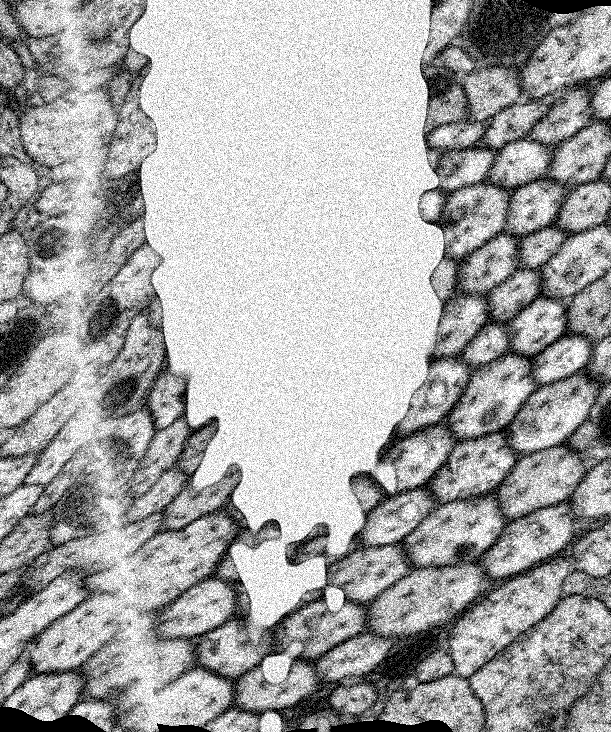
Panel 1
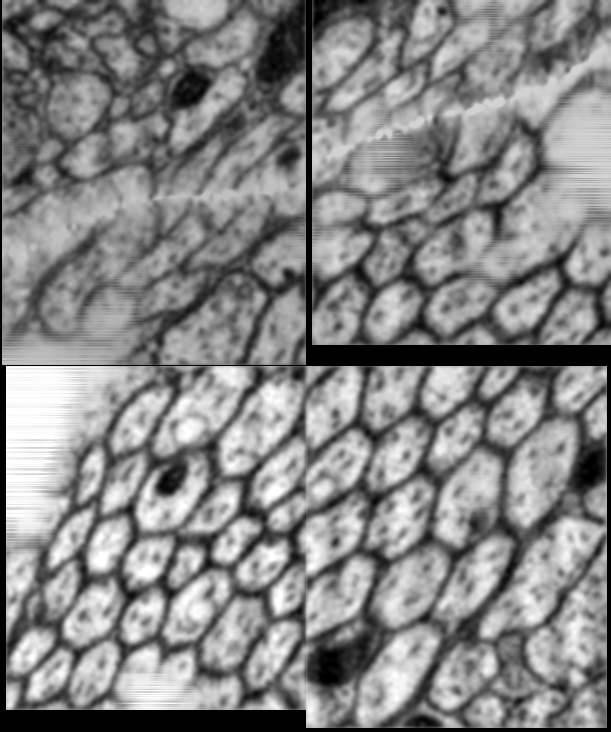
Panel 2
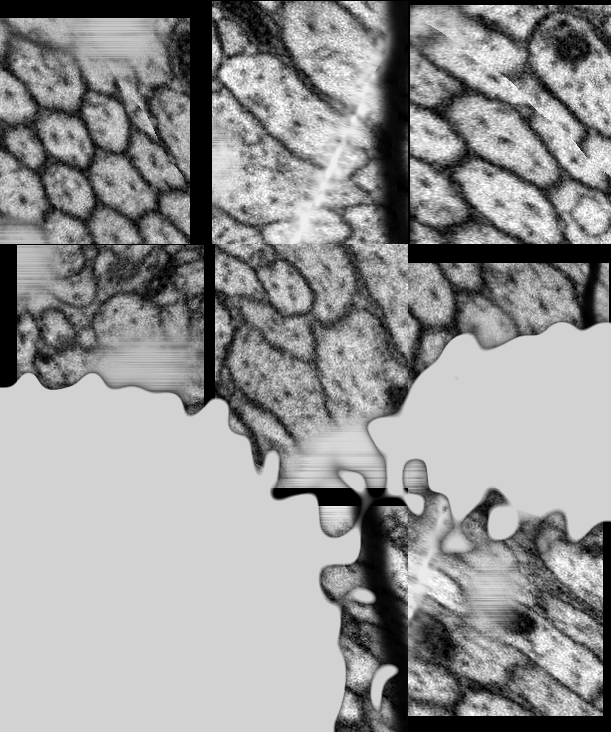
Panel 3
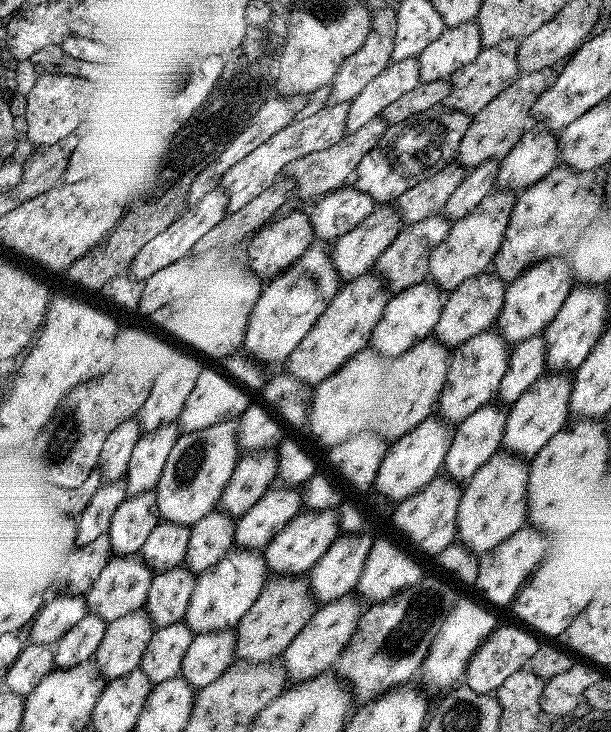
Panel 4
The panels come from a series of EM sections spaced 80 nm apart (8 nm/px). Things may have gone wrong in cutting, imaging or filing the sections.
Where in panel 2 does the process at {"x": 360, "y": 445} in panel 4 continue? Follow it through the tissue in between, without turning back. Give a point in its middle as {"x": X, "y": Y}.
{"x": 338, "y": 468}

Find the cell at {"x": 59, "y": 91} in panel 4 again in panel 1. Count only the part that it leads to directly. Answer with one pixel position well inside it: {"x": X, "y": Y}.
{"x": 52, "y": 133}

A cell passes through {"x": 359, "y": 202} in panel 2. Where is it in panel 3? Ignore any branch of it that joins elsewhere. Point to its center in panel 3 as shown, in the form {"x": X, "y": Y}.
{"x": 420, "y": 680}

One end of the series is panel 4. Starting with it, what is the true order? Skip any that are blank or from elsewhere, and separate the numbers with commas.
4, 2, 1, 3

